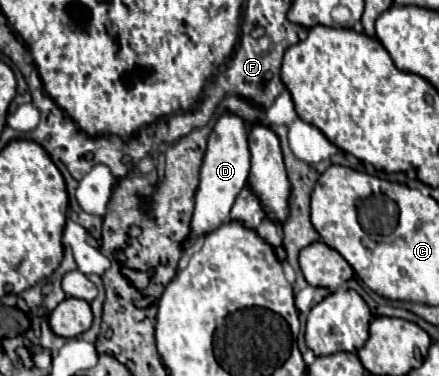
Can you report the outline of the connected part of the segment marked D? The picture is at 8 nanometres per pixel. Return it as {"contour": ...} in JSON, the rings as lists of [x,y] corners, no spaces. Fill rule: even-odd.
{"contour":[[[225,111],[209,135],[209,145],[207,145],[207,153],[205,153],[203,167],[199,173],[199,189],[197,189],[195,211],[193,211],[193,221],[191,221],[193,233],[189,237],[189,241],[185,243],[185,247],[189,247],[197,235],[209,233],[209,231],[217,229],[217,225],[221,225],[221,221],[229,219],[231,207],[237,199],[237,193],[247,183],[247,177],[249,177],[247,125],[239,115]]]}

